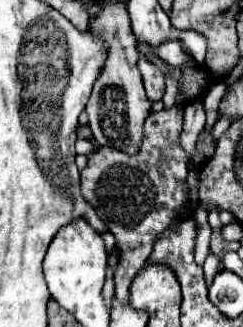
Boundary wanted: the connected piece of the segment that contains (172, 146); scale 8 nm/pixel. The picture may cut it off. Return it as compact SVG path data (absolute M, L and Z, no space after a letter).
M172 107L150 113L144 121L144 141L136 155L126 155L114 147L98 147L88 155L88 165L80 171L84 199L98 211L120 245L120 265L114 273L114 295L128 301L128 287L152 251L154 239L172 223L192 217L186 209L186 155L178 145L182 131L182 109Z

